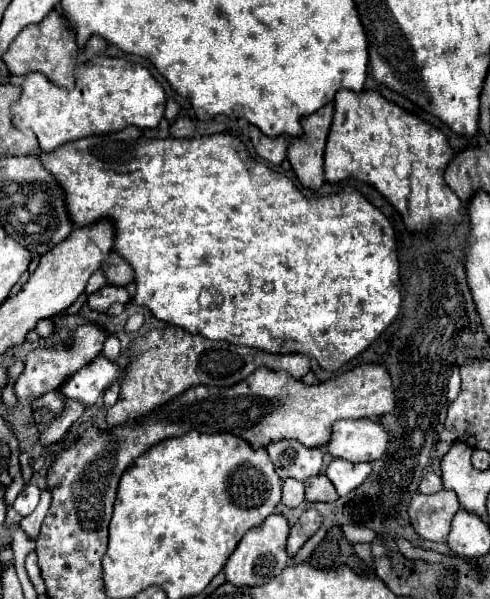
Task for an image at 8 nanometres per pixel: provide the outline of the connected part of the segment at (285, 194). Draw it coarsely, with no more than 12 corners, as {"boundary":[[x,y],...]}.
{"boundary":[[229,134],[41,152],[135,302],[335,372],[401,310],[391,222]]}

